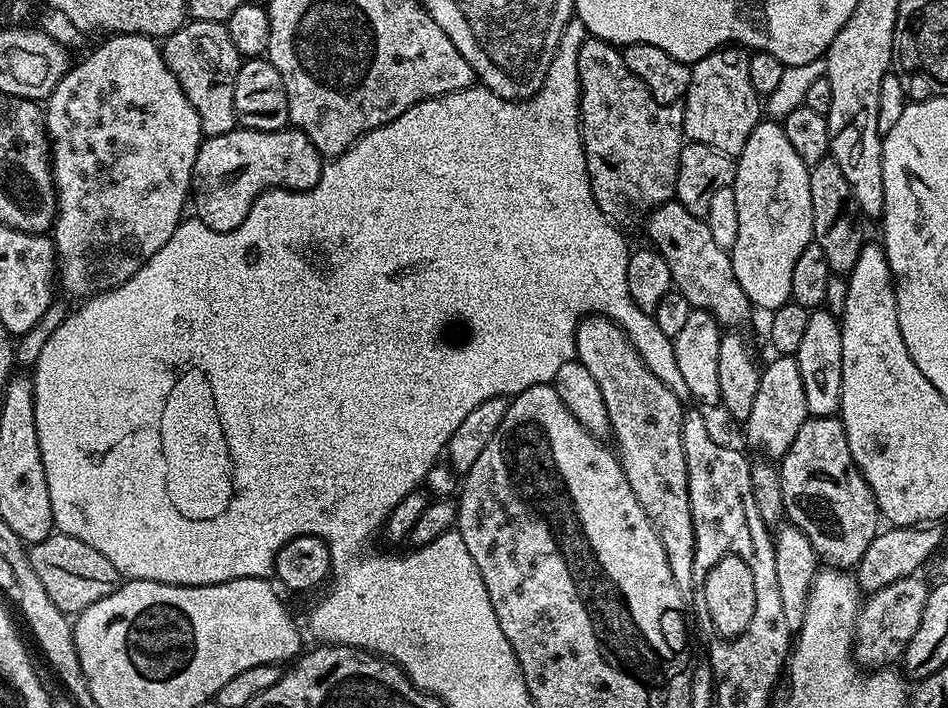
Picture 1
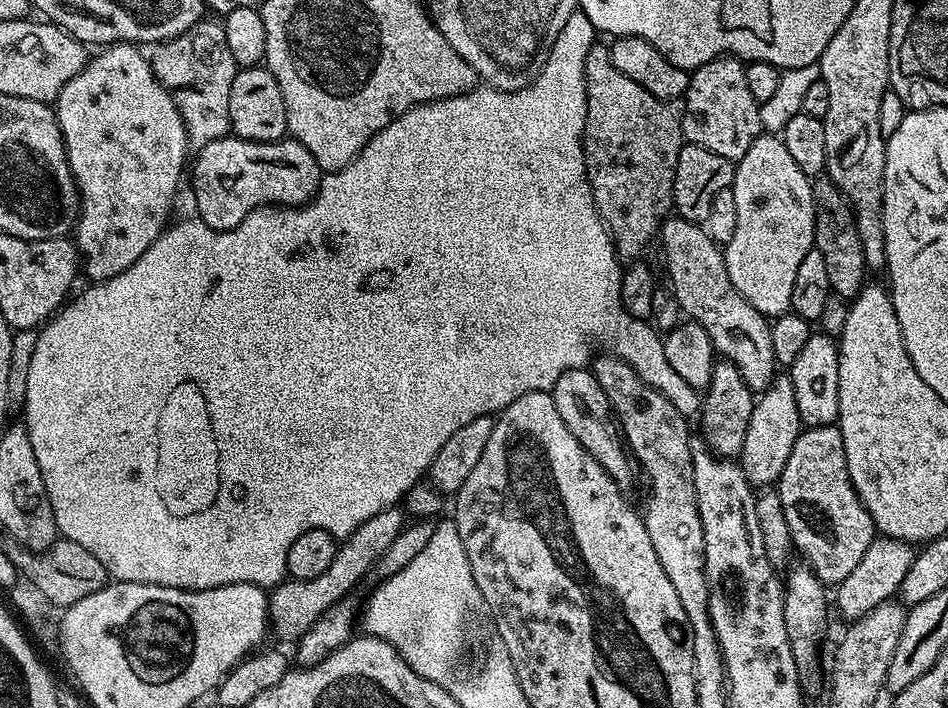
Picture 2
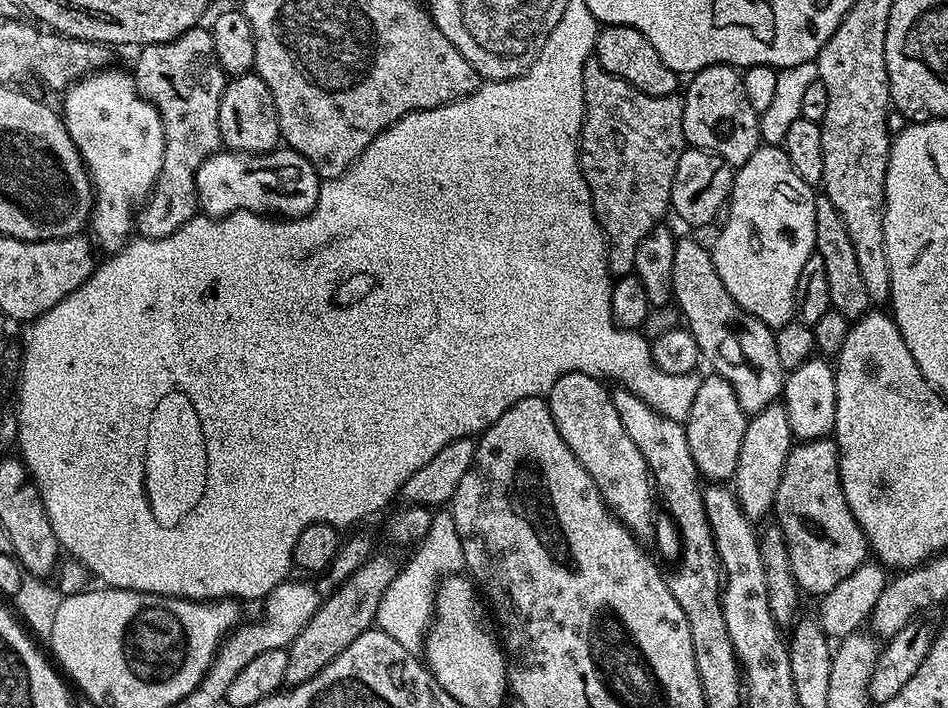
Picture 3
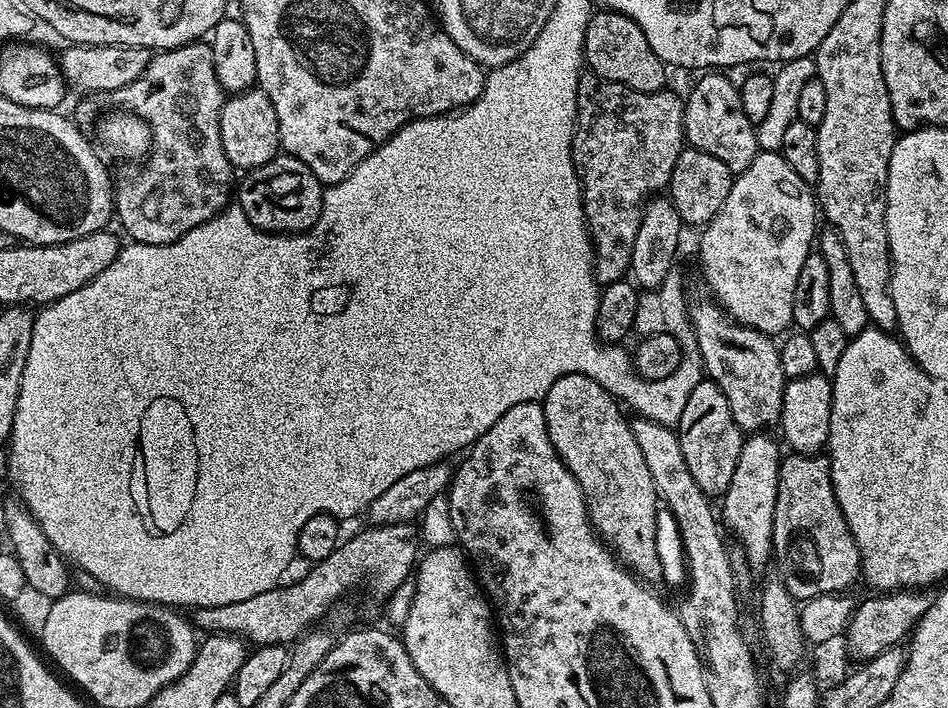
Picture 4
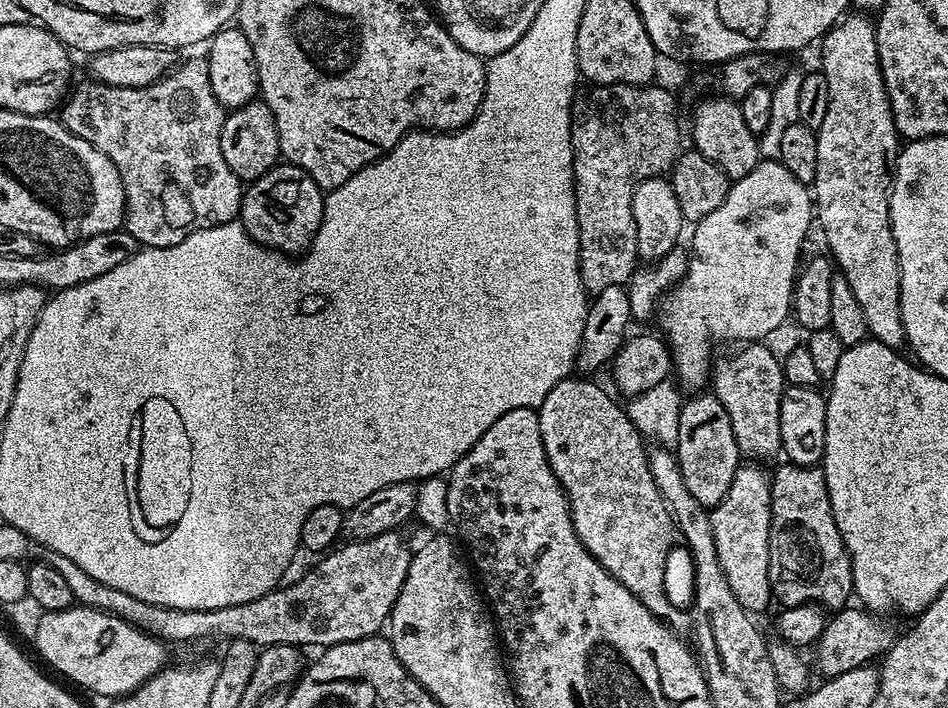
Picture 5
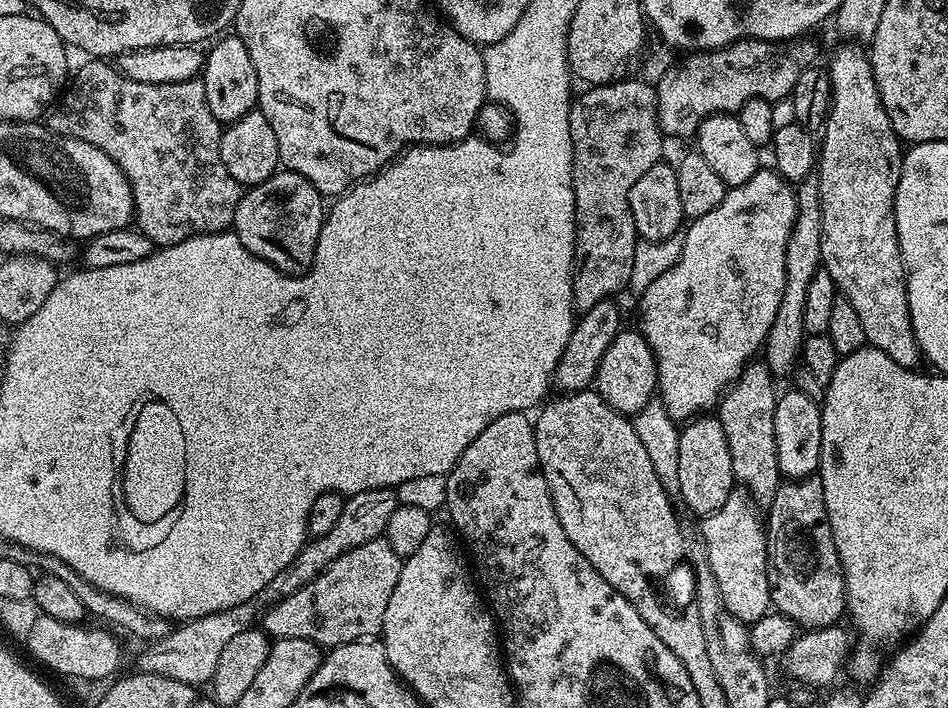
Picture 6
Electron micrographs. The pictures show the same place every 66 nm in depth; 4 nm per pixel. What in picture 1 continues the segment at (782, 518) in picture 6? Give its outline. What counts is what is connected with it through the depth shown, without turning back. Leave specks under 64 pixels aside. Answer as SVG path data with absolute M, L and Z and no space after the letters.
M839 415L811 417L794 434L790 450L779 461L782 502L787 523L798 526L825 565L855 569L882 528L880 508L858 470Z

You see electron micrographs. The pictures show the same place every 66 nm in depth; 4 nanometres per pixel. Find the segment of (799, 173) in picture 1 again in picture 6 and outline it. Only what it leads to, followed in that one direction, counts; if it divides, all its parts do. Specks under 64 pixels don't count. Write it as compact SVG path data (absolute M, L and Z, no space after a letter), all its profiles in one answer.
M761 170L750 178L750 182L742 182L742 186L727 189L722 202L710 214L702 214L702 218L691 221L683 233L683 244L680 257L664 274L647 286L646 290L638 296L640 302L640 324L638 330L652 347L656 359L656 375L658 377L658 396L668 407L672 419L677 422L687 422L709 410L715 409L720 403L721 396L742 374L742 370L753 359L752 356L761 351L765 338L768 336L770 326L774 326L774 316L778 314L778 304L782 302L782 290L786 286L786 242L790 242L790 230L794 226L796 217L796 188L787 180L780 177L775 170Z

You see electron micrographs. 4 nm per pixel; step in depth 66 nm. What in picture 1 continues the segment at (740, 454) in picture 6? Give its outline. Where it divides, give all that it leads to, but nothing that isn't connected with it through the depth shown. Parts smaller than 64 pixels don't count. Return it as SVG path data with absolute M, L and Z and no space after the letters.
M678 202L659 204L657 208L647 213L646 219L648 219L648 236L652 239L649 240L651 247L666 258L666 266L670 266L673 289L679 292L681 298L690 302L693 310L709 312L725 329L736 330L741 327L739 324L746 323L748 315L754 312L754 306L749 302L746 290L742 290L738 278L734 278L734 266L729 249L725 245L723 248L716 241L711 226L706 222L707 219L690 214L690 210L686 210Z

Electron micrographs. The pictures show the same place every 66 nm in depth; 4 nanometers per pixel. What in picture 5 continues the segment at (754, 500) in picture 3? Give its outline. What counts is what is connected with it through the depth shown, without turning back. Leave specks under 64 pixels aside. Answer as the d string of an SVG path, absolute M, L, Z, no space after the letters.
M745 463L734 474L726 498L717 508L711 509L714 546L718 550L718 562L734 598L749 614L757 614L774 597L768 571L770 570L770 510L772 509L772 486L769 473L755 463Z

